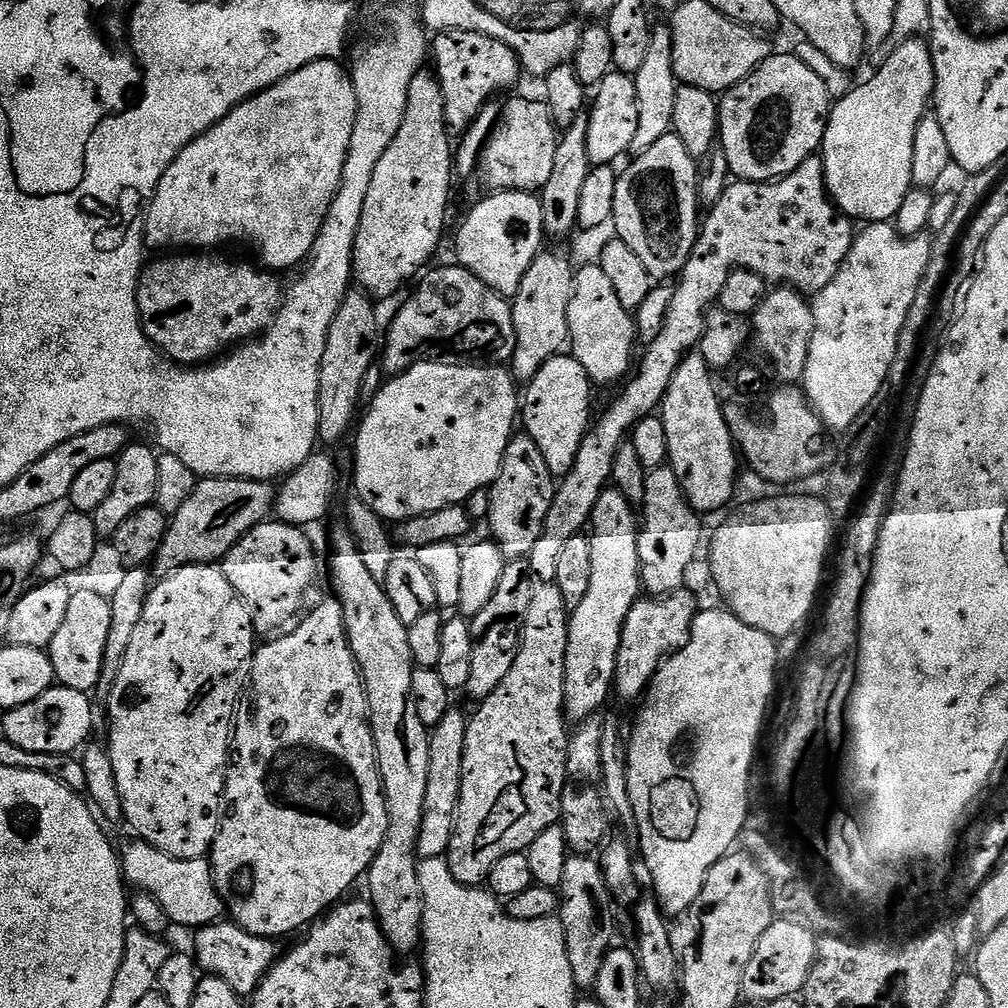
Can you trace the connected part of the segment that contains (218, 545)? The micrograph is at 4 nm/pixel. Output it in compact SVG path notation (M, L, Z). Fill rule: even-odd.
M204 478L181 509L171 517L168 533L154 557L154 572L163 578L188 564L216 564L250 529L269 519L276 502L276 488L266 480Z

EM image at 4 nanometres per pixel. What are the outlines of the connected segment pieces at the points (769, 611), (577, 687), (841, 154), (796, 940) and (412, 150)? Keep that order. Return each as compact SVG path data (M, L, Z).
M772 496L769 500L756 500L741 512L727 517L724 525L711 533L711 583L722 597L723 603L754 630L762 630L773 638L788 636L808 615L816 604L816 591L824 576L824 559L832 544L834 521L828 506L816 496Z
M614 486L604 489L603 494L592 511L590 521L590 586L586 590L586 598L580 605L571 609L568 618L568 641L566 642L566 682L564 683L564 711L567 719L581 722L601 711L602 706L614 692L616 663L618 662L618 646L622 638L622 630L630 610L637 600L641 599L642 587L639 558L638 516L634 513L633 504Z
M920 38L901 40L896 49L884 60L884 65L865 84L857 83L845 96L833 103L828 113L828 125L824 131L822 159L824 181L832 203L856 222L883 224L895 221L902 201L914 187L914 134L918 134L918 122L929 111L930 101L936 91L936 75L932 61L932 49Z
M773 919L771 926L766 930L766 934L762 934L754 950L754 958L750 958L750 966L746 966L744 996L747 999L757 1000L764 1006L771 1006L775 1000L799 997L816 961L817 943L817 933L808 925L801 924L799 920Z
M431 71L416 72L414 82L410 82L410 94L406 94L406 114L402 118L402 127L394 142L390 142L390 150L386 150L378 166L374 166L374 178L366 193L366 210L362 210L362 222L354 242L352 275L355 283L373 298L394 295L407 280L416 275L419 277L433 263L432 255L440 248L444 223L448 220L448 199L452 196L454 181L454 144L448 139L450 133L444 125L444 99L440 82Z

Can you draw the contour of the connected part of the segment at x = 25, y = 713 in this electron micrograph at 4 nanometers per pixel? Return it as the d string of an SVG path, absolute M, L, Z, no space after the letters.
M53 686L45 690L44 695L34 698L34 702L26 702L17 708L9 708L3 713L4 716L4 732L2 732L3 739L14 742L14 746L22 746L22 750L34 750L38 754L76 754L81 751L89 743L88 735L92 732L92 704L89 693L79 692L78 690L70 690L69 688L61 688Z

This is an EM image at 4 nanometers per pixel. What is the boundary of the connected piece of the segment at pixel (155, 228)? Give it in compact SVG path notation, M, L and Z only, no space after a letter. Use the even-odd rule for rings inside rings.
M315 60L302 70L294 70L286 78L279 80L266 91L250 96L226 114L210 130L206 130L178 158L174 158L172 165L162 174L156 187L152 203L147 205L144 217L144 243L149 249L168 248L164 250L216 250L219 244L249 244L260 255L259 263L265 269L292 268L303 265L312 255L312 248L316 244L318 234L324 225L326 214L330 210L330 202L334 202L334 194L338 194L338 186L342 182L342 166L348 161L350 138L354 138L354 122L358 114L358 102L354 82L347 67L343 68L340 60Z

